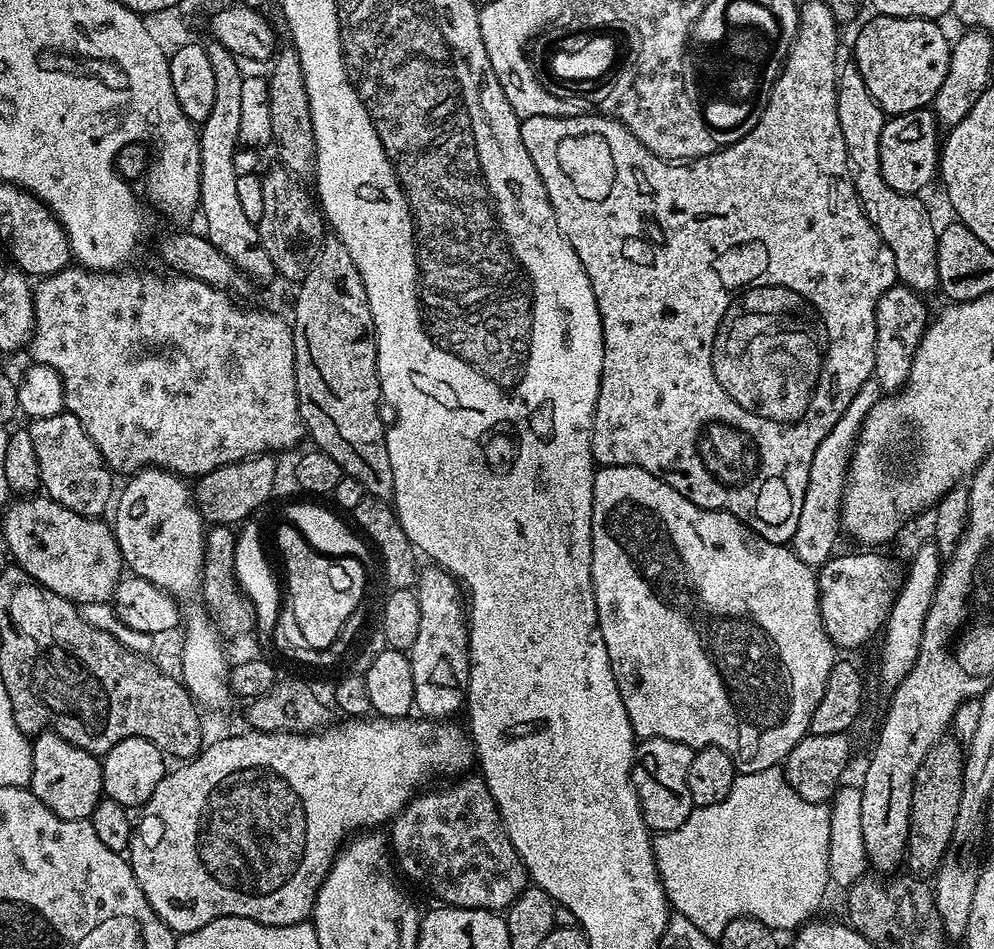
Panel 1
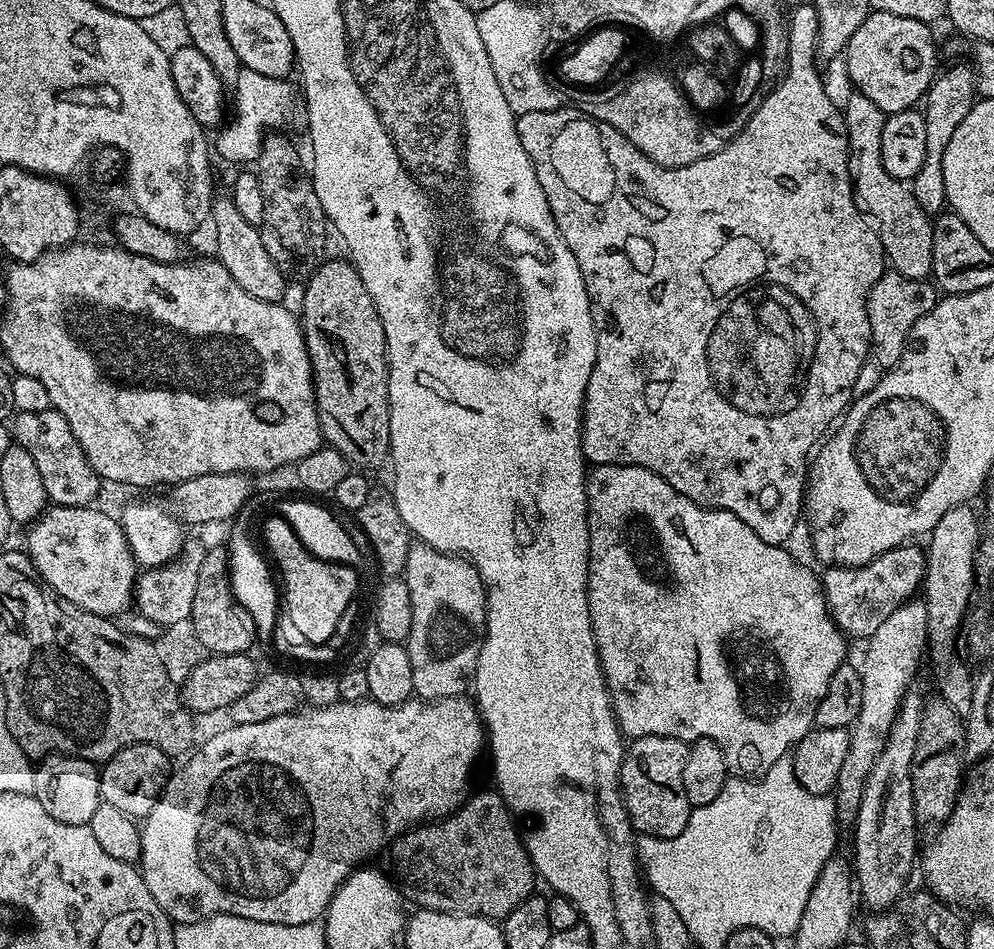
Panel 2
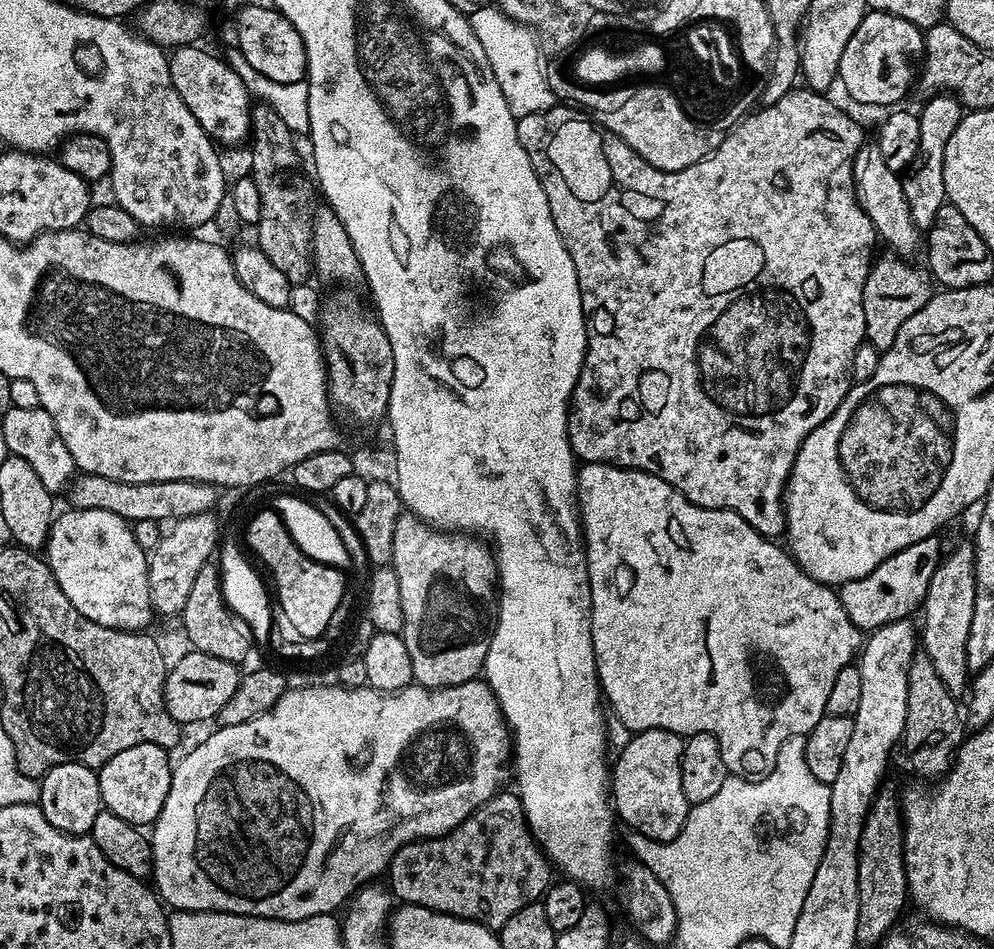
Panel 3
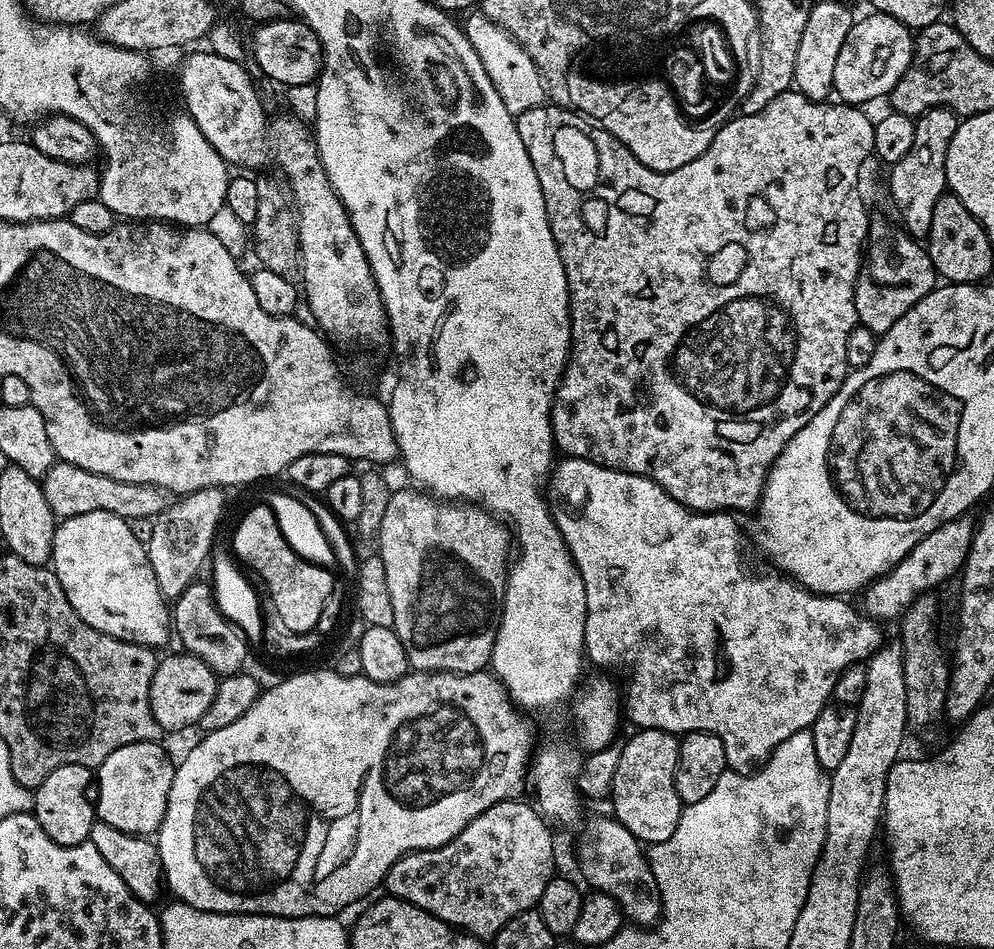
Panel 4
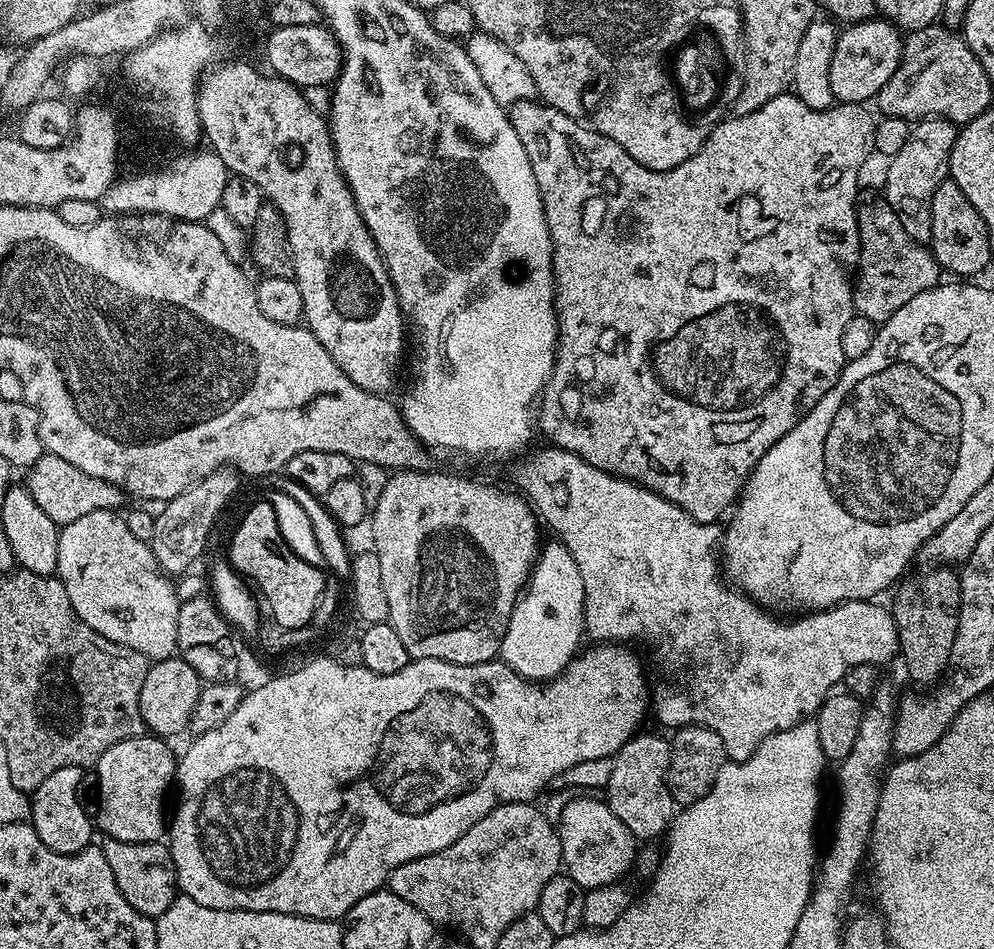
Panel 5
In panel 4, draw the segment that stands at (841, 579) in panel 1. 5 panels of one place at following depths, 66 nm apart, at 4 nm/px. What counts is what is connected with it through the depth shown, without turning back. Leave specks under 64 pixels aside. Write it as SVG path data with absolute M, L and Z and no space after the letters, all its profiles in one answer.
M965 514L938 526L938 530L930 530L930 534L926 534L926 538L922 538L922 542L918 542L914 550L910 550L910 554L906 554L889 572L879 576L859 593L859 611L877 622L895 621L904 615L917 597L931 593L934 590L932 588L942 583L947 576L952 576L955 572L957 575L963 569L972 545L974 520L970 517L971 515Z

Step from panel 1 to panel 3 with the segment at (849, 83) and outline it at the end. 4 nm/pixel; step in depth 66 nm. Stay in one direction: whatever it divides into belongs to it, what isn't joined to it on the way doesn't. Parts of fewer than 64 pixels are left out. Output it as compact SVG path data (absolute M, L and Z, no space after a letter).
M865 142L856 151L852 163L852 181L856 187L856 201L860 209L870 218L877 237L889 244L891 251L901 258L911 257L916 247L921 247L922 232L916 227L914 218L910 218L910 208L906 206L906 196L901 177L882 162L882 154L875 142Z

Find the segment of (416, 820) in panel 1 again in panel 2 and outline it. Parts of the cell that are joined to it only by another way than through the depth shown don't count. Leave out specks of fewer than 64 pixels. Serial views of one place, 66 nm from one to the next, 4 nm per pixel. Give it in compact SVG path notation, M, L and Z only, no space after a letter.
M495 790L480 792L477 796L469 795L449 816L408 829L392 841L391 852L392 864L396 867L395 883L405 901L409 905L416 904L412 906L417 909L457 912L459 916L484 916L488 920L500 922L510 914L510 910L514 910L514 906L518 906L526 897L537 891L536 868L524 849L521 829L514 819L514 814Z

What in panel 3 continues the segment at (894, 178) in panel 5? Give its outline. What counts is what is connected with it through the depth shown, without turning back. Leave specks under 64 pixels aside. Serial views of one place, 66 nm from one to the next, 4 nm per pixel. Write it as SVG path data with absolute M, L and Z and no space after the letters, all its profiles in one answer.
M932 94L927 97L924 109L918 115L918 150L916 159L903 173L902 183L906 196L906 206L910 208L910 218L914 218L916 227L921 230L931 228L938 210L946 202L944 195L944 175L942 166L946 158L946 142L954 130L958 130L958 122L962 115L962 105L951 94Z

